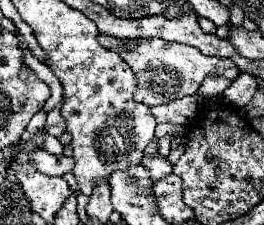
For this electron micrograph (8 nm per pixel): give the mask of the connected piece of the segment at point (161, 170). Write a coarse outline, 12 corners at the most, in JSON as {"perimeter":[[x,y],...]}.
{"perimeter":[[143,158],[153,182],[167,176],[171,168],[165,158]]}

